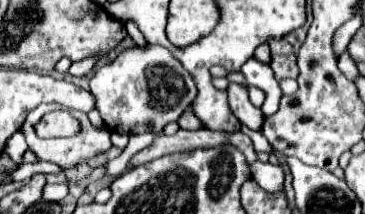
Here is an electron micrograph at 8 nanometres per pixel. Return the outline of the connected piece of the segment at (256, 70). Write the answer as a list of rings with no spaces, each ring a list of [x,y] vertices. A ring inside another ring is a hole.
[[[250,58],[247,62],[243,64],[240,71],[247,84],[249,86],[255,86],[255,88],[261,88],[265,92],[265,102],[261,106],[261,112],[265,116],[269,114],[275,114],[275,110],[279,108],[279,100],[283,96],[277,80],[273,78],[273,70],[261,62],[257,62],[255,58]]]

